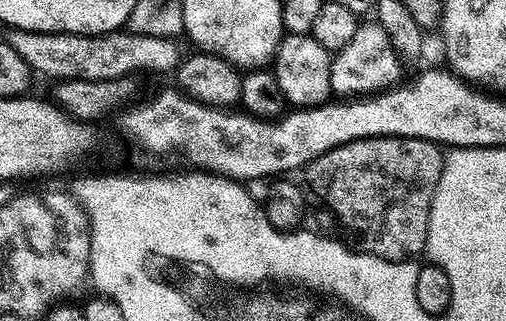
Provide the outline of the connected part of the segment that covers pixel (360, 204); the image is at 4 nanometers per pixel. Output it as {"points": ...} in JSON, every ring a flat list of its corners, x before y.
{"points":[[368,136,365,140,352,140,319,154,319,158,312,160,304,169,304,183,309,183,329,203,338,222,353,235,352,243,356,251,384,260,411,260,425,251,431,198,439,182,442,159,442,149,432,140,406,136]]}

